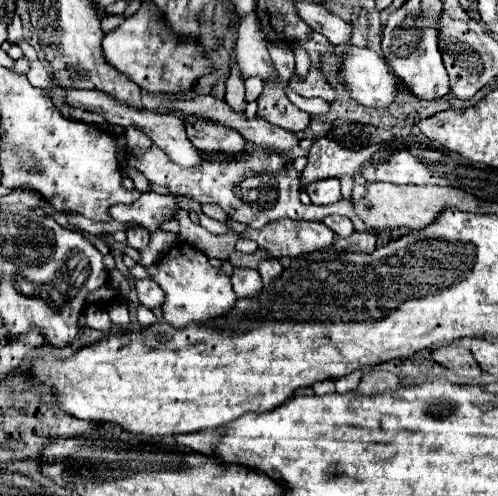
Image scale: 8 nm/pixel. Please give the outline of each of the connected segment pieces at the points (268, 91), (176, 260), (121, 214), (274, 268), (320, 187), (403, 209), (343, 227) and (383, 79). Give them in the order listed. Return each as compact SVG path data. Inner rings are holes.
M278 82L266 84L262 96L258 98L258 116L268 120L274 126L286 128L290 132L302 132L310 126L310 114L296 108L284 94L282 86Z
M188 242L174 244L162 258L148 266L146 272L164 290L164 302L160 308L164 312L164 318L174 326L206 322L214 316L228 312L232 304L236 304L230 278L220 268L210 266L208 256Z
M156 192L142 194L132 204L114 204L110 206L110 216L116 222L136 222L146 226L150 232L158 228L158 222L170 220L170 214L178 210L176 200L172 196L162 196Z
M264 258L256 270L260 272L262 282L266 286L266 284L270 284L270 280L274 280L274 276L278 276L278 272L282 272L282 264L276 258Z
M324 178L306 184L306 192L312 204L334 204L342 200L340 196L340 182L336 178Z
M368 182L364 196L360 200L352 198L352 206L356 216L374 230L398 226L408 230L420 230L426 226L422 224L422 220L434 220L438 212L446 208L458 208L462 212L482 212L482 204L478 202L478 198L450 186L398 186L390 182Z
M334 214L334 216L326 216L322 222L324 222L334 234L338 234L338 236L342 236L342 238L346 238L346 236L350 236L350 234L354 232L352 220L346 218L346 216L338 216L338 214Z
M350 46L338 74L350 96L364 106L390 106L398 92L398 78L392 76L384 58L370 48Z

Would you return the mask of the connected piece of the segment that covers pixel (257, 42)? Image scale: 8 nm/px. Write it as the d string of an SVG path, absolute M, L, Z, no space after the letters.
M256 14L242 16L240 28L238 28L236 52L238 52L238 62L244 78L260 76L264 82L266 80L270 82L270 78L278 76L266 46L268 46L268 40L262 32L258 16Z

